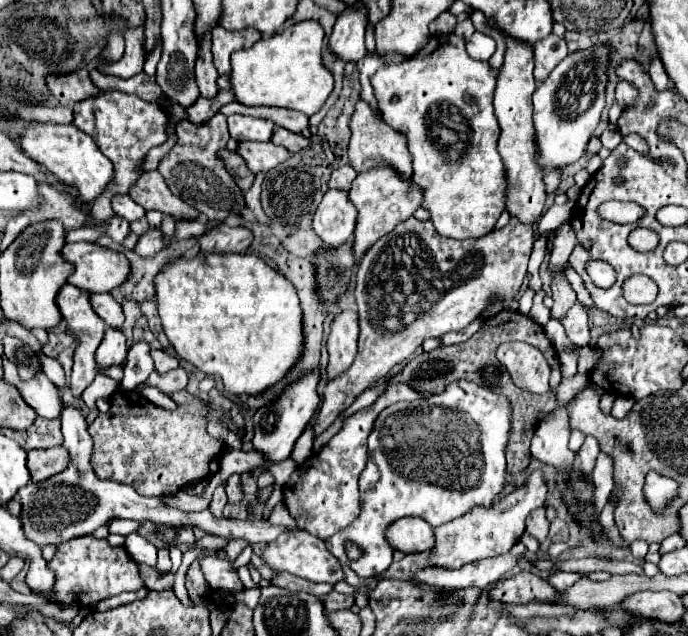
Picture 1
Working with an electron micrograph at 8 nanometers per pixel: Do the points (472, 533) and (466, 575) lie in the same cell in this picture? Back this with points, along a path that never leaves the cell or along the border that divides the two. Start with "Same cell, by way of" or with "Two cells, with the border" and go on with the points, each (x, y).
Two cells, with the border (432, 565), (453, 571), (454, 569), (461, 568), (461, 566), (466, 566), (485, 558), (506, 554), (520, 540)

